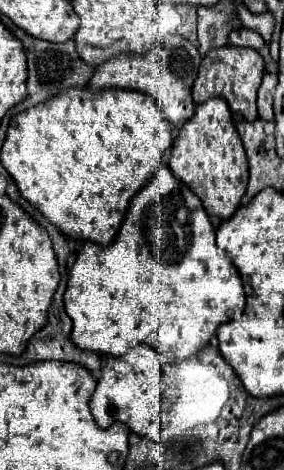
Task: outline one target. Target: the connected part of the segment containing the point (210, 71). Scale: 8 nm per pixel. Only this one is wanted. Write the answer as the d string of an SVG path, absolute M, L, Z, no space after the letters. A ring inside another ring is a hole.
M228 44L222 48L214 48L202 58L198 78L192 86L194 104L202 104L208 98L218 96L230 104L230 110L234 114L240 114L244 120L256 120L258 118L256 94L262 82L262 74L264 74L264 60L256 50L228 46Z

